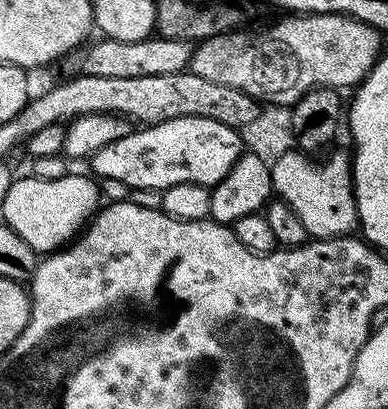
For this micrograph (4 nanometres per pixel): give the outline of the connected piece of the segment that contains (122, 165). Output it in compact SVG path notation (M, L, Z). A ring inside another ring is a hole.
M174 118L158 122L155 126L144 125L142 128L132 129L130 134L121 136L121 140L113 140L113 144L105 144L89 159L90 173L100 179L112 178L121 180L132 191L156 190L162 192L173 184L201 184L208 188L216 186L233 168L233 164L244 153L245 146L239 139L240 131L233 126L226 126L217 120L204 118Z

